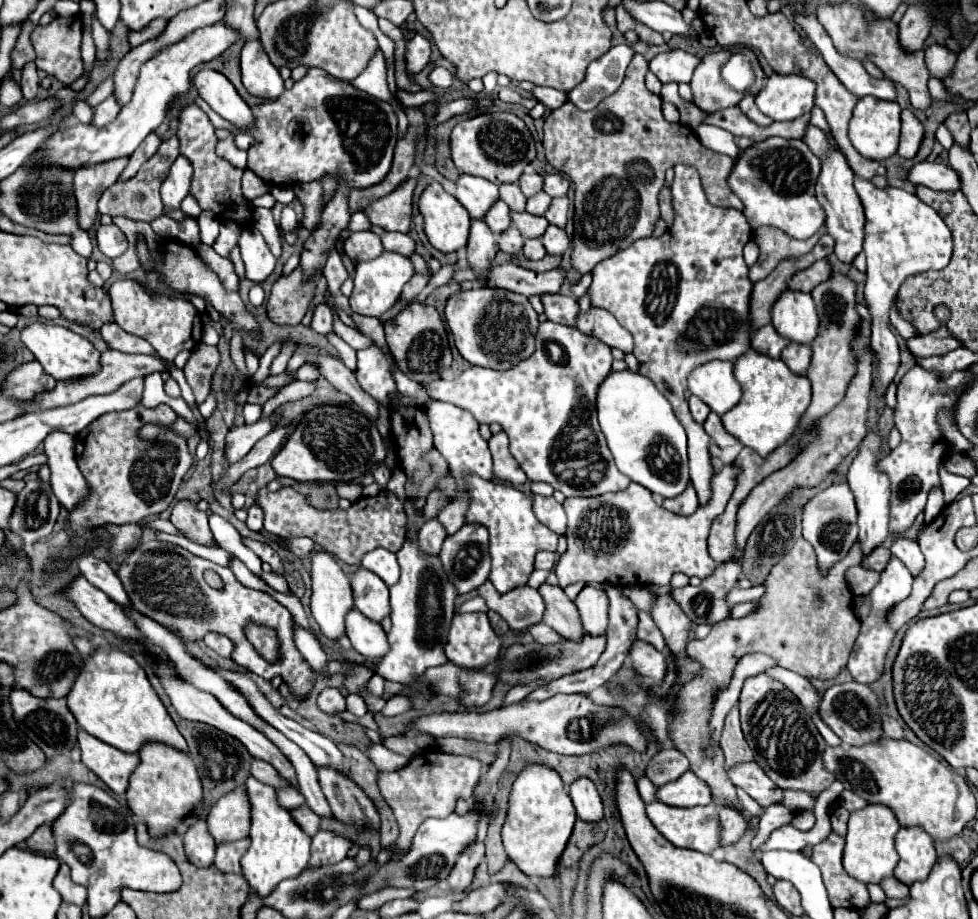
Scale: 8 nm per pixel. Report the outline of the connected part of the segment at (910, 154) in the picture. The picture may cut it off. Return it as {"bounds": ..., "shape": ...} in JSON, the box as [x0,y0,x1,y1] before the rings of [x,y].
{"bounds":[898,110,924,158],"shape":[[[902,110],[902,136],[900,136],[900,148],[898,154],[902,158],[914,158],[924,138],[924,126],[920,120],[912,114],[912,110]]]}

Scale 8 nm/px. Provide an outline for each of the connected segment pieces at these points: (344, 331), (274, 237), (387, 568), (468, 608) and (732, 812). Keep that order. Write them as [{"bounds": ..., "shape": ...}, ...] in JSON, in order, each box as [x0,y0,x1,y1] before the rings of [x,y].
[{"bounds":[331,308,372,351],"shape":[[[331,308],[333,312],[333,327],[334,332],[342,338],[347,344],[349,344],[356,351],[367,348],[372,340],[368,336],[362,334],[360,331],[353,329],[345,325],[336,314],[335,310]]]},{"bounds":[252,208,282,258],"shape":[[[254,208],[252,226],[262,232],[262,236],[266,238],[266,242],[268,242],[272,254],[278,258],[280,252],[282,252],[282,248],[280,248],[282,238],[280,238],[280,234],[278,234],[278,228],[276,228],[276,222],[274,222],[274,218],[272,218],[272,212],[270,212],[268,208]]]},{"bounds":[362,548,400,586],"shape":[[[376,548],[370,550],[364,558],[362,558],[362,566],[374,574],[378,574],[388,586],[396,584],[400,578],[400,567],[396,554],[392,554],[390,550],[384,548]]]},{"bounds":[458,596,488,612],"shape":[[[476,596],[476,598],[468,600],[468,602],[464,602],[458,608],[458,612],[488,612],[488,606],[486,606],[486,602],[480,596]]]},{"bounds":[718,804,748,846],"shape":[[[724,804],[724,806],[718,806],[718,816],[720,816],[722,828],[724,828],[722,846],[738,842],[748,826],[744,812],[738,812],[738,808],[730,808],[730,804]]]}]

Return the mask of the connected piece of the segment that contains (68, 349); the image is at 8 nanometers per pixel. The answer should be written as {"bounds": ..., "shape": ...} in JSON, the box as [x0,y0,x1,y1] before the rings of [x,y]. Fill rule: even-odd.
{"bounds":[22,320,100,380],"shape":[[[36,320],[22,330],[22,342],[36,356],[36,360],[44,366],[44,372],[54,376],[56,380],[70,380],[70,378],[86,376],[86,374],[92,374],[100,368],[100,364],[98,364],[100,352],[92,346],[90,340],[72,332],[70,328]]]}

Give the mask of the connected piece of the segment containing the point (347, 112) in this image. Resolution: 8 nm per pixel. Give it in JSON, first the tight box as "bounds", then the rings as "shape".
{"bounds":[196,68,398,188],"shape":[[[310,68],[304,78],[298,80],[280,98],[252,106],[254,128],[234,128],[234,124],[214,114],[212,108],[202,98],[196,98],[196,104],[208,114],[214,128],[226,128],[232,134],[250,134],[256,138],[256,144],[248,150],[248,170],[252,170],[268,184],[274,182],[282,186],[292,186],[300,182],[312,182],[316,178],[322,178],[324,174],[332,174],[336,178],[340,168],[340,172],[346,176],[352,188],[368,188],[372,184],[378,184],[390,170],[394,146],[398,140],[396,132],[398,120],[388,102],[382,102],[360,92],[352,88],[348,82],[338,80],[328,72],[322,72],[320,68]]]}

